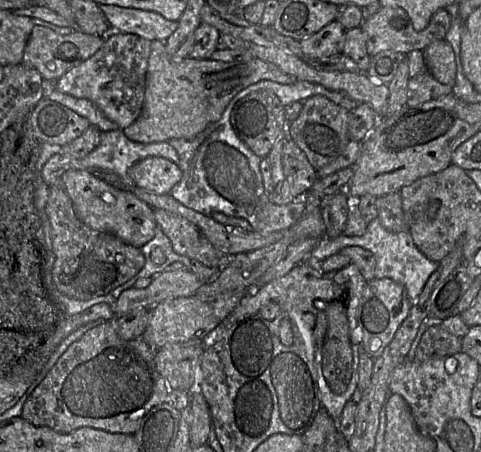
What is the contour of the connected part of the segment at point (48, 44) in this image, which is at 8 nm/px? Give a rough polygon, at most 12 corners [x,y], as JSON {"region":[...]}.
{"region":[[34,26],[22,64],[57,81],[105,37]]}

